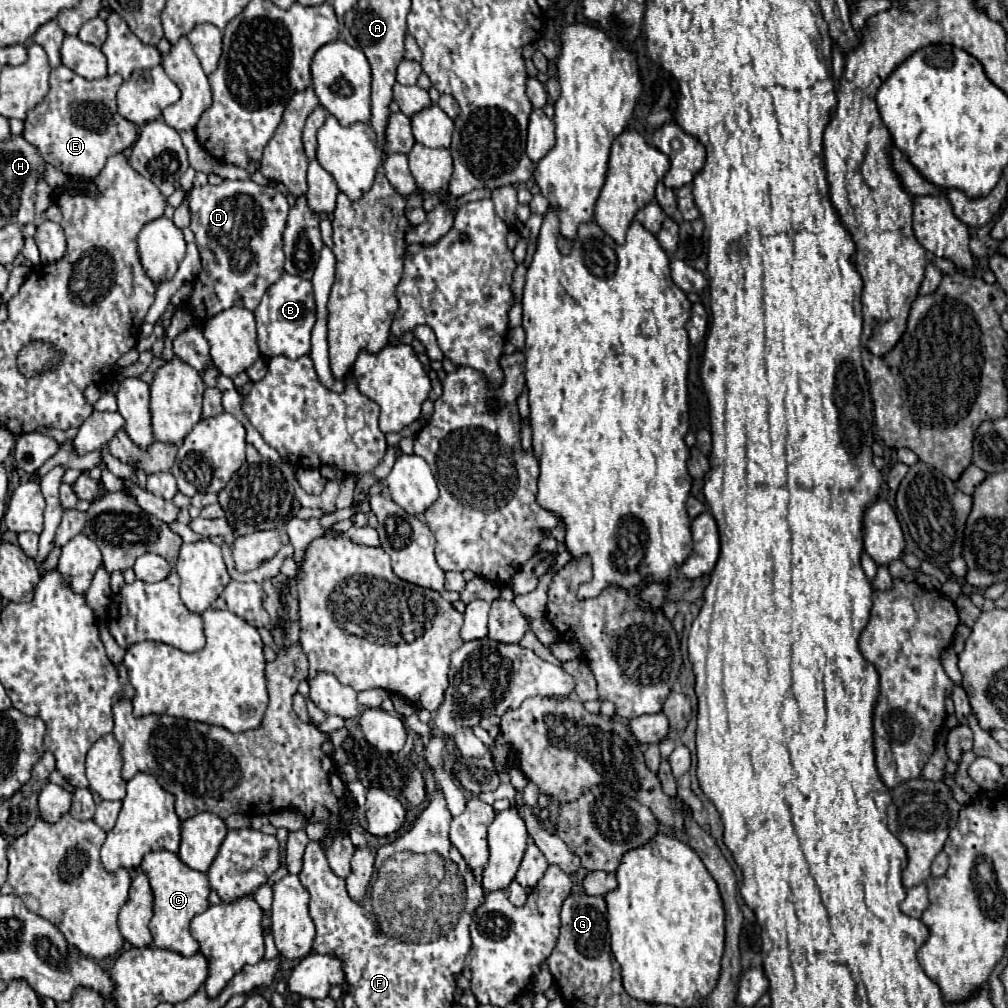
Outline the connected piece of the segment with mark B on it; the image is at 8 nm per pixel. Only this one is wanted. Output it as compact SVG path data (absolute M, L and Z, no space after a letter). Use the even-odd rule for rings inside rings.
M282 274L282 278L264 294L262 302L254 310L254 318L258 326L258 350L264 358L286 356L296 360L310 354L310 332L316 322L312 282L292 274Z

